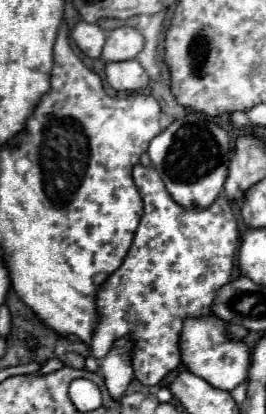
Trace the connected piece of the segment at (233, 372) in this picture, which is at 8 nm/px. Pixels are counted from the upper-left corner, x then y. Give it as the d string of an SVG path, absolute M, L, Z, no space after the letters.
M214 315L190 317L184 321L182 333L180 333L180 357L186 369L190 369L194 375L206 379L210 385L224 391L232 391L248 377L248 365L250 365L248 345L244 341L236 341L228 337L226 321Z

